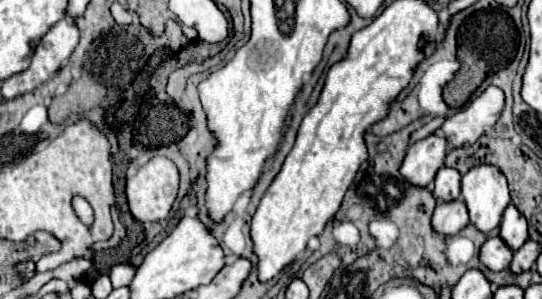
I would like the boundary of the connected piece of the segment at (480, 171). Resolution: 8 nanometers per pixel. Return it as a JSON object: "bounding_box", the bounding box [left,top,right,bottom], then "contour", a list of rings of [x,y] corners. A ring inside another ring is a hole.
{"bounding_box":[461,165,511,233],"contour":[[[495,165],[471,167],[461,177],[461,197],[467,203],[471,223],[489,233],[499,227],[505,207],[511,203],[507,177]]]}

